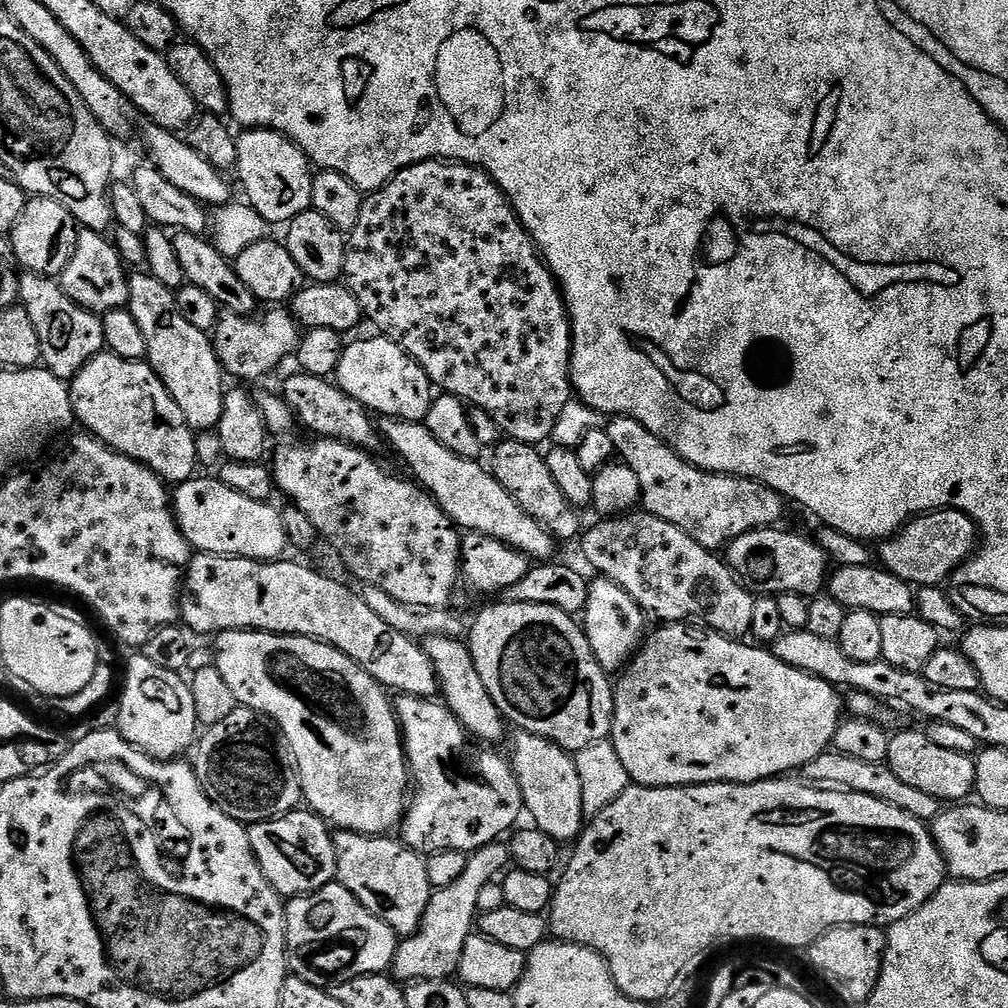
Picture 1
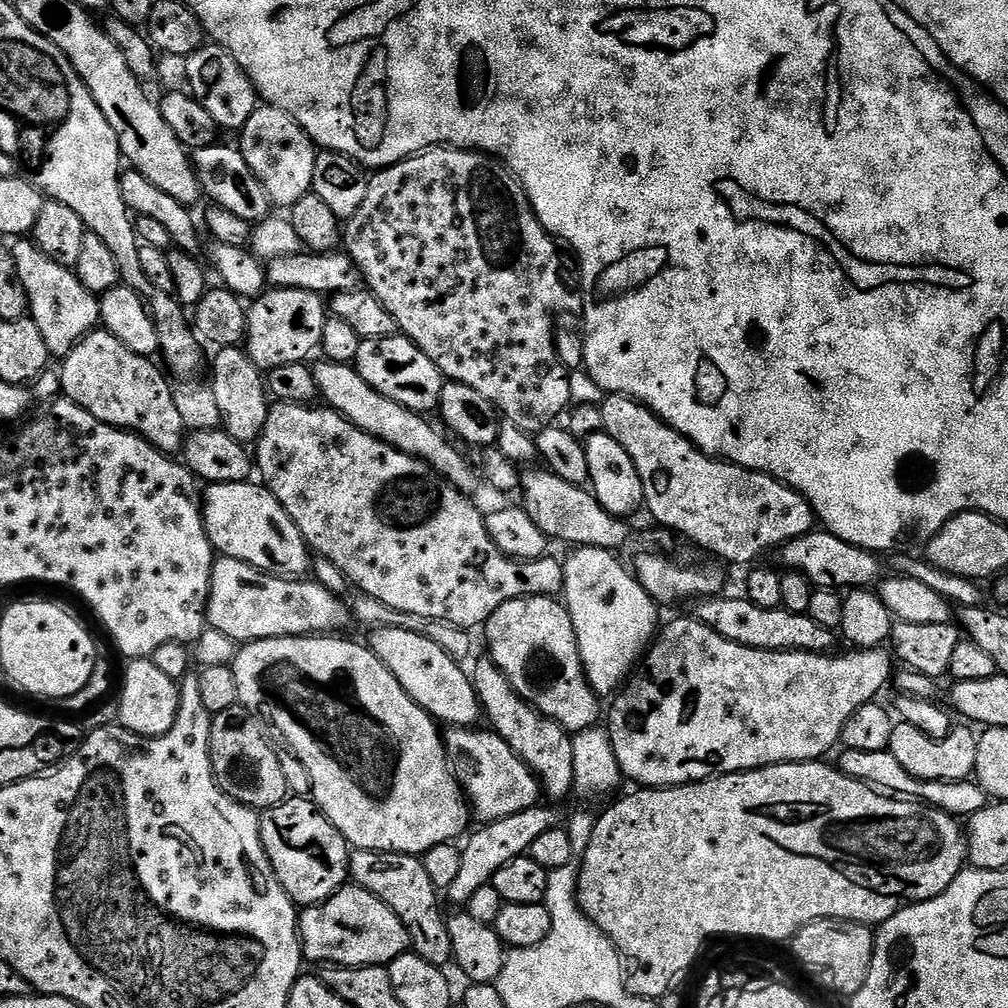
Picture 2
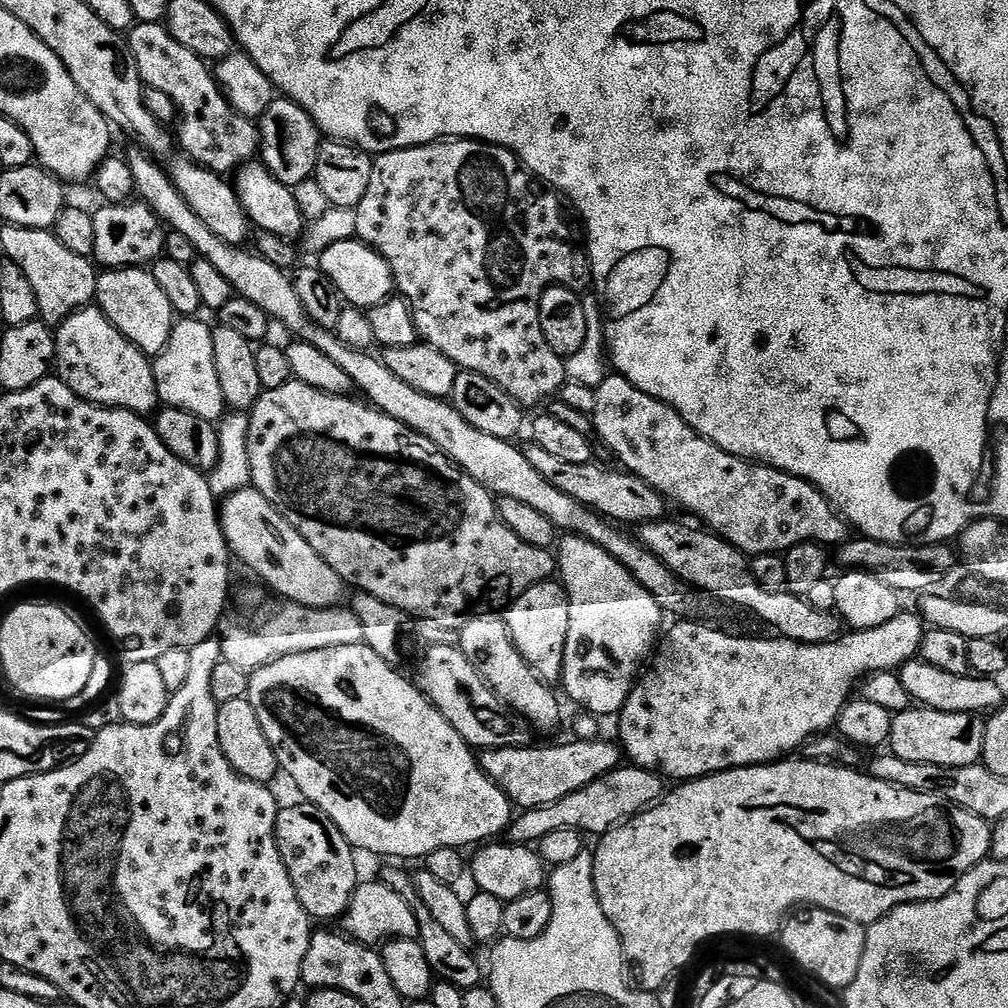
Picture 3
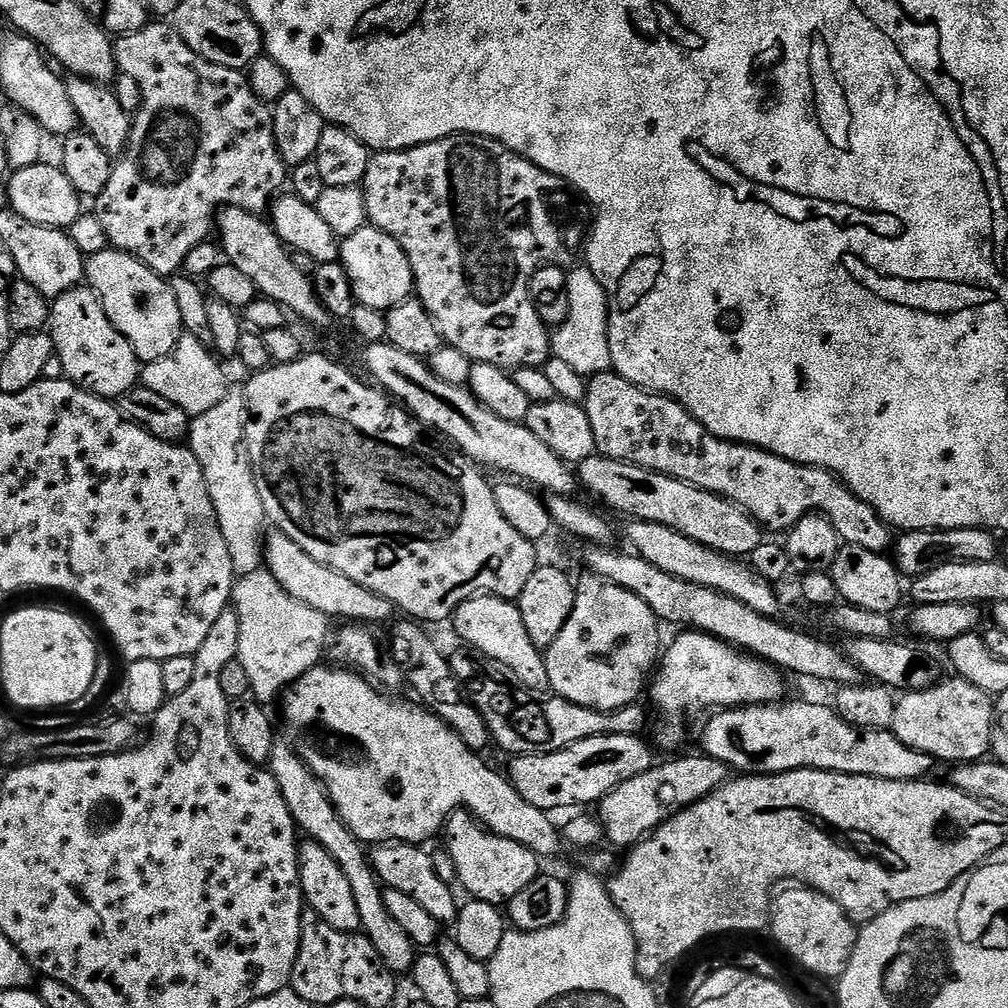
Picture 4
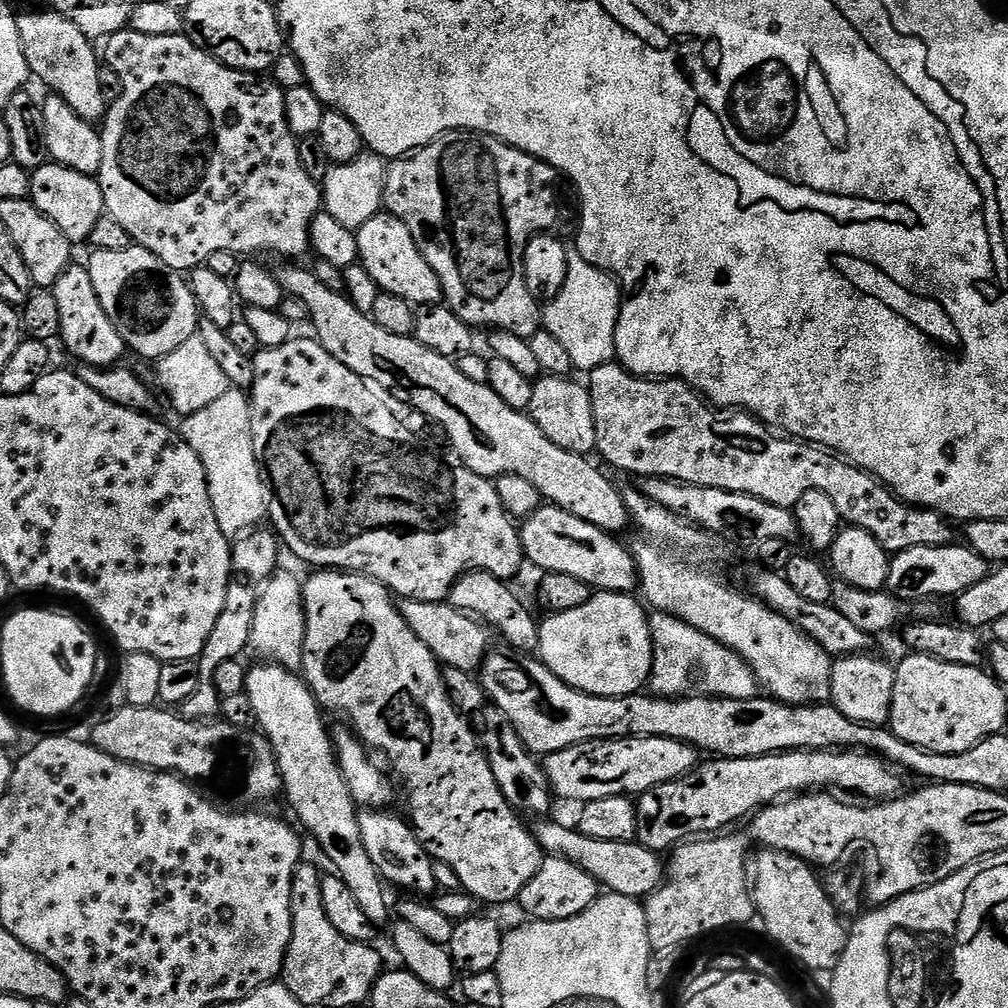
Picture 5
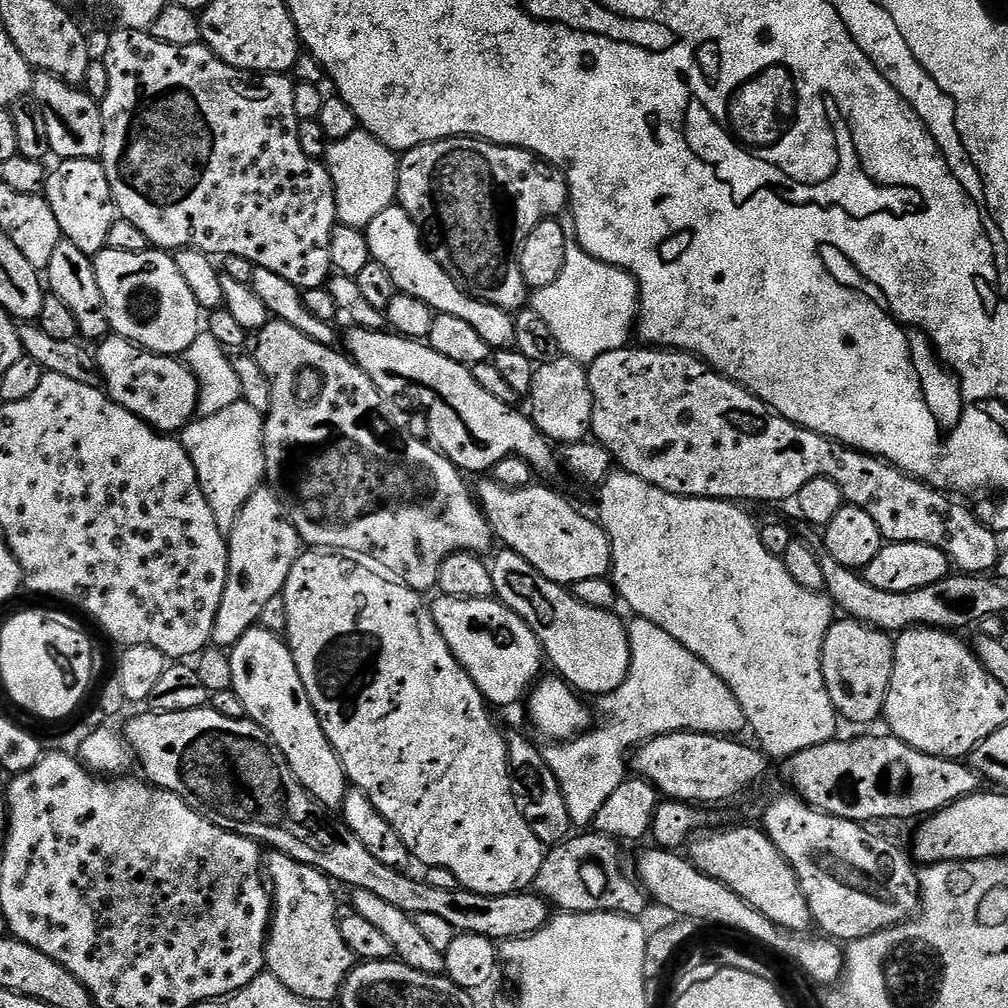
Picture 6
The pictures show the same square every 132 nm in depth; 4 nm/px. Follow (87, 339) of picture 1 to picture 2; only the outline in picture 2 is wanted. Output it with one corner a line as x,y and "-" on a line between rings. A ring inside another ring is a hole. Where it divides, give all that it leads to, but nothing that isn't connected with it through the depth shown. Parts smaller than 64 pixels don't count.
20,238
11,245
14,263
18,265
18,278
26,286
28,316
38,326
46,341
49,357
63,358
82,342
84,336
97,331
100,324
100,296
86,290
75,271
50,258
31,239

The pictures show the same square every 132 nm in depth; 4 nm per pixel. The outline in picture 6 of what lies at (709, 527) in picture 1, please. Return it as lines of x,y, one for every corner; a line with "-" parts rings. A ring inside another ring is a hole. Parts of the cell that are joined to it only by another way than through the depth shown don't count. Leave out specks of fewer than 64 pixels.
629,346
619,348
618,350
610,350
610,354
602,354
596,360
593,360
591,364
587,365
588,381
590,382
590,390
592,391
592,401
594,402
591,435
594,437
595,443
601,444
623,471
634,474
638,478
642,478
646,482
650,482
670,494
678,494
679,496
704,496
708,500
731,500
733,502
748,502
744,500
791,501
798,494
798,490
802,490
802,486
806,486
806,482
810,482
819,476
825,476
834,482
838,482
838,486
842,490
847,503
866,510
866,514
870,514
870,518
874,518
874,522
878,525
878,530
884,536
885,541
893,544
918,542
926,546
941,548
948,556
949,561
955,567
957,564
960,567
957,569
964,574
988,574
999,564
1002,545
996,541
999,540
997,533
991,532
976,517
976,513
971,507
967,508
966,505
959,504
956,501
959,499
945,494
941,489
923,484
916,477
909,476
908,473
900,468
895,468
893,464
889,464
887,460
881,457
871,456
868,452
858,452
855,448
846,448
843,444
837,444
834,440
828,440
824,436
819,436
816,432
811,432
805,428
800,428
797,424
792,424
786,418
776,415
755,394
748,392
741,384
735,384
729,376
722,375
721,372
716,371
715,368
709,366
705,360
700,359
693,352
678,352
675,348
662,348
659,346
639,347

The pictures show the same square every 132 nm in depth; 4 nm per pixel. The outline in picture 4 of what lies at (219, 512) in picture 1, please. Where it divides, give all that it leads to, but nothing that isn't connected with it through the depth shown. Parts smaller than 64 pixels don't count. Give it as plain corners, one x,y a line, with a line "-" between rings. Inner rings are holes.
275,530
267,533
264,562
266,569
277,579
286,594
328,617
341,616
344,622
367,622
372,626
380,626
383,620
393,619
394,606
389,600
366,590
366,586
358,586
358,582
346,578
346,574
338,574
330,566
314,562
314,558
310,558
310,554
306,554
298,542
286,538
286,534

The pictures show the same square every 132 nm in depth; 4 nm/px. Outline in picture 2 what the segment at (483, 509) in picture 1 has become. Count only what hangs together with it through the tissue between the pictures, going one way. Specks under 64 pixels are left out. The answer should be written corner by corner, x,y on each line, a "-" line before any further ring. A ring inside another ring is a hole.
321,359
319,363
320,365
315,365
312,368
312,373
314,374
314,382
316,383
316,391
319,399
327,407
331,408
333,412
339,412
344,419
349,420
358,430
362,430
366,434
370,434
374,438
378,438
382,442
386,442
390,446
402,450
406,454
416,456
422,462
426,462
437,474
443,476
445,480
449,480
458,491
465,494
475,493
476,476
478,480
477,469
476,472
472,469
471,462
455,448
457,445
439,427
436,429
428,421
431,419
425,418
419,412
411,412
406,406
392,401
391,398
386,398
386,394
378,394
378,390
374,390
374,386
370,386
370,382
366,382
366,378
362,378
362,374
358,374
352,364
339,364
333,360
325,359

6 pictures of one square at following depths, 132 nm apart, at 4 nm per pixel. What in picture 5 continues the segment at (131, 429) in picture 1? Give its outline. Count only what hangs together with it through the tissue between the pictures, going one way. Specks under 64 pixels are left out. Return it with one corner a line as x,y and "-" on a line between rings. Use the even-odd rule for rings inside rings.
69,266
62,274
55,286
58,298
58,314
62,318
60,323
59,343
68,347
72,356
77,356
80,364
89,364
95,368
110,368
121,363
126,353
126,345
122,334
110,322
106,310
98,302
98,294
94,290
94,282
90,282
87,267

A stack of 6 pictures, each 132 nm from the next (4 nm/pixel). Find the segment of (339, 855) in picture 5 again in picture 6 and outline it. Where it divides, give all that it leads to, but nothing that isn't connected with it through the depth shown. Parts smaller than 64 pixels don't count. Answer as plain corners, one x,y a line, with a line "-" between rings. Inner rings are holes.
257,626
242,634
238,643
230,648
230,671
234,673
232,691
242,698
242,706
246,706
246,717
256,724
261,724
270,734
270,738
282,750
282,754
290,762
290,770
298,778
300,785
307,790
317,804
329,809
340,810
344,807
344,799
350,787
348,776
344,773
342,762
330,746
330,742
322,730
322,722
306,694
306,686
302,686
302,678
298,674
298,666
294,666
294,654
288,649
288,641
279,631
272,631

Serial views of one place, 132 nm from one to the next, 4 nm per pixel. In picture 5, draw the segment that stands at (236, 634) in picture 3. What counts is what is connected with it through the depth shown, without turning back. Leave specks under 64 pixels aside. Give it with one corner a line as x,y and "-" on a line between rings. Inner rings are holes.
279,569
261,588
255,606
249,647
267,663
277,664
288,671
299,671
304,662
305,612
303,583
296,575

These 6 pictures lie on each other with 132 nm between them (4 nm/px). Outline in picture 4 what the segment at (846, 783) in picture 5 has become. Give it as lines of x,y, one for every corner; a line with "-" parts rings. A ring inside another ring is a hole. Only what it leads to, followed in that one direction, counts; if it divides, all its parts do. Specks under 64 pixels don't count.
679,756
668,758
665,764
653,763
646,774
638,774
638,778
628,778
626,782
622,782
622,786
616,786
614,790
610,790
610,794
600,799
598,819
604,827
607,843
612,843
613,849
630,850
652,835
660,825
674,818
674,814
706,798
729,779
728,765
718,762
712,756

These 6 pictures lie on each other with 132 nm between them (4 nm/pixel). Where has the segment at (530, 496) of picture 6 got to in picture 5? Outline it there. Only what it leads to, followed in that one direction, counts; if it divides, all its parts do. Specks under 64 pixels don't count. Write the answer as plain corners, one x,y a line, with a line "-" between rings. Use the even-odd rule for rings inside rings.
542,506
534,515
523,521
520,528
520,538
524,541
524,552
529,561
532,560
541,568
541,573
557,572
570,574
570,578
578,578
578,582
586,582
588,587
602,592
635,593
638,588
638,571
636,557
627,552
619,544
617,537
610,532
598,530
598,526
590,526
590,522
582,522
582,518
574,518
566,510
555,506

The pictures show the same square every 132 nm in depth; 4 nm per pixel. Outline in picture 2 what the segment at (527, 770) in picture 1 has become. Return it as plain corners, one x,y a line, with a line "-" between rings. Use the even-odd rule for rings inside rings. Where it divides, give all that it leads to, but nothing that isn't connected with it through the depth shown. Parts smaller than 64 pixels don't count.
491,658
478,661
470,675
483,715
492,723
489,725
508,743
510,750
514,750
514,754
518,754
518,758
528,764
528,769
540,781
543,795
547,799
549,796
552,802
560,802
556,800
564,800
568,795
571,797
575,778
573,737
569,732
527,704

